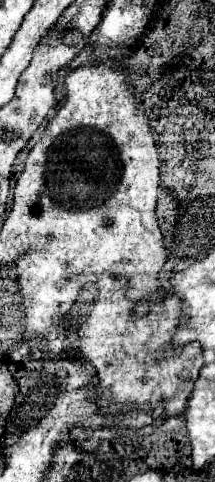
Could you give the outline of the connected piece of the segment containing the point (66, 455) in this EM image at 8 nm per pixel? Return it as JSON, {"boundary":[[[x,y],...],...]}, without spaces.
{"boundary":[[[66,445],[64,449],[58,449],[58,455],[54,455],[54,465],[64,465],[64,463],[76,463],[78,465],[78,453],[72,451],[72,445]]]}

